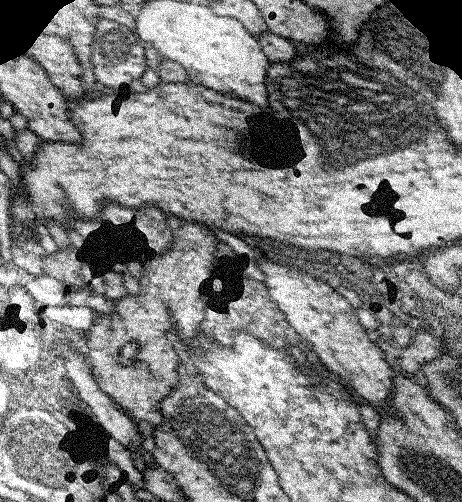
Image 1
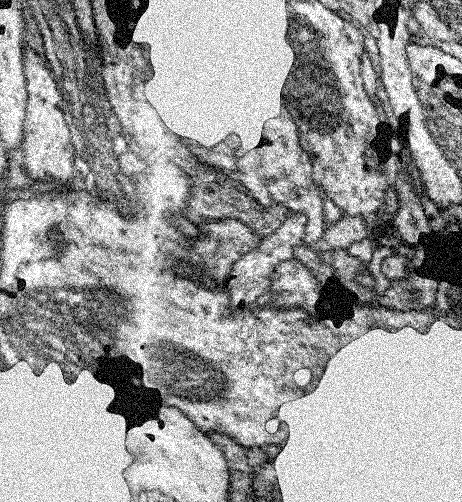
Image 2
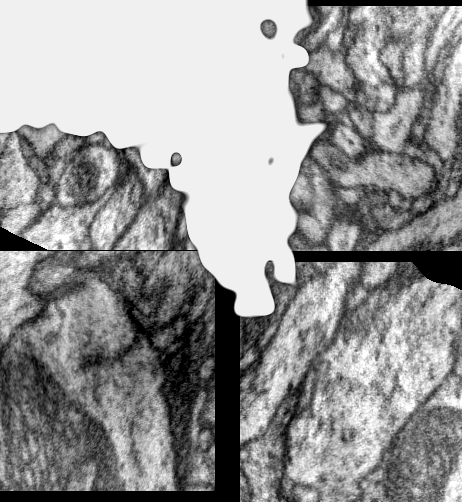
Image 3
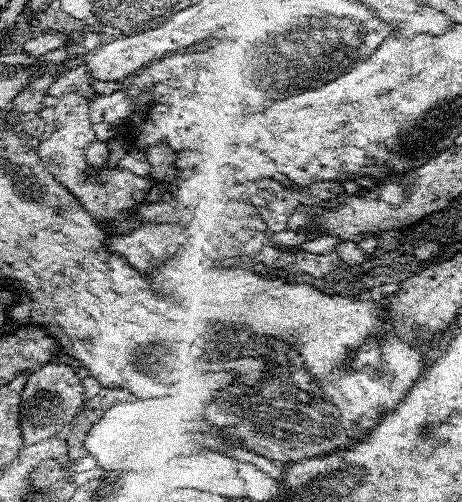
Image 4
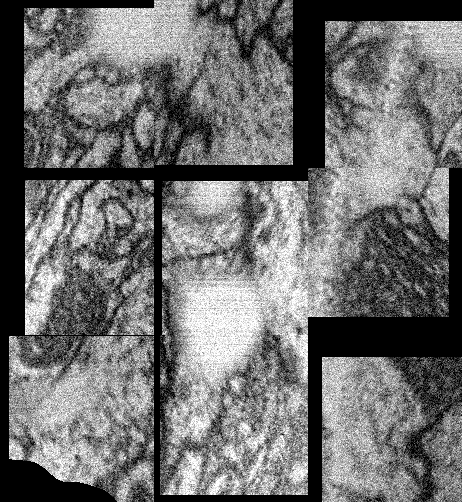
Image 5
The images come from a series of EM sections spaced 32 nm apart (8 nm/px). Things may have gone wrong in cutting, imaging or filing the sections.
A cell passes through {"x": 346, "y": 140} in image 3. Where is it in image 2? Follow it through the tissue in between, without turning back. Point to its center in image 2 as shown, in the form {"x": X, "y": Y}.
{"x": 395, "y": 268}

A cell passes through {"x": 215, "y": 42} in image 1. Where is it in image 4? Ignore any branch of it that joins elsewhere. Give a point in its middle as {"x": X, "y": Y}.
{"x": 137, "y": 435}

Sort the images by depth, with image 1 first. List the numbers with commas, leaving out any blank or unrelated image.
1, 5, 3, 2, 4

